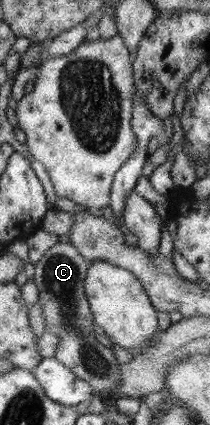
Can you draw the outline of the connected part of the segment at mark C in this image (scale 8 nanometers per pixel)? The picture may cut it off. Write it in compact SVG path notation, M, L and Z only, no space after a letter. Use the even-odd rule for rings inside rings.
M58 242L35 264L33 281L39 292L38 303L41 303L44 313L45 330L60 339L54 357L88 382L96 394L111 395L119 382L119 364L113 352L96 339L92 328L93 314L84 293L84 279L89 266L90 262L74 245Z

